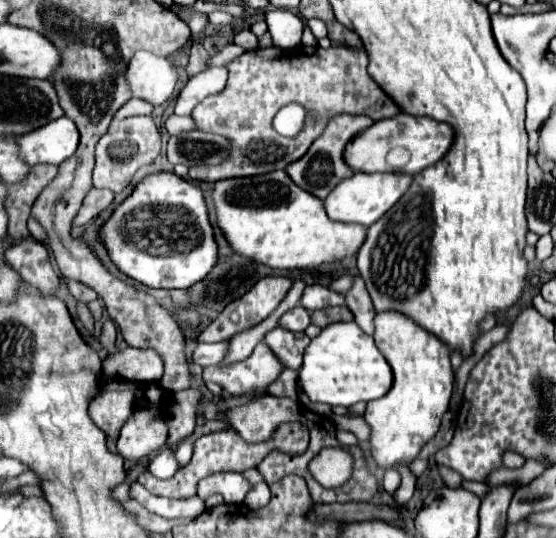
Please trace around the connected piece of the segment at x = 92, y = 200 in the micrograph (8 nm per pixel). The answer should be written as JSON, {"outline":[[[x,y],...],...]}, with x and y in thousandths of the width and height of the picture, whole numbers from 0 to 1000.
{"outline":[[[165,349],[155,368],[151,368],[151,379],[144,383],[137,405],[133,405],[133,420],[151,420],[155,413],[162,413],[165,405],[173,405],[183,390],[191,390],[205,372],[205,361],[198,353],[176,353],[176,349]]]}

